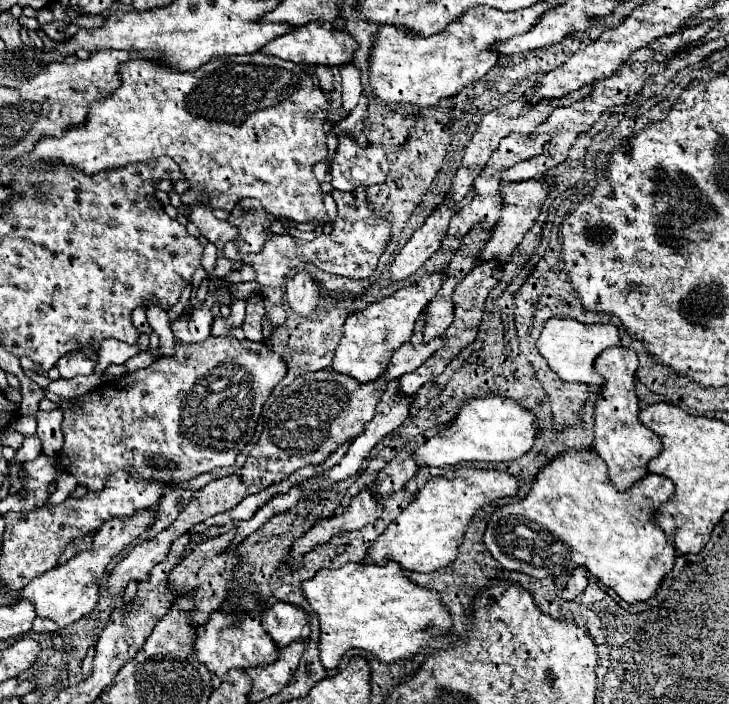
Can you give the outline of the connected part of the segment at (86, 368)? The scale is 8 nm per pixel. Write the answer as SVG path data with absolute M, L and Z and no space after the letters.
M70 352L68 356L62 356L58 360L58 366L56 368L60 370L60 376L62 378L74 378L78 374L86 374L88 376L94 370L94 362L90 362L90 358L84 356L82 352Z

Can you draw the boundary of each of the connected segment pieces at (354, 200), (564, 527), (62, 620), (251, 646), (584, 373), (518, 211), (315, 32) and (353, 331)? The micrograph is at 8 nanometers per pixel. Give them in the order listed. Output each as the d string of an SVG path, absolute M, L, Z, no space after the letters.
M356 188L352 192L332 192L336 204L338 204L338 218L334 222L332 234L320 234L312 242L296 242L290 234L284 236L268 236L262 252L240 256L242 264L248 264L256 272L256 282L260 284L260 296L264 300L264 318L272 324L272 328L280 328L286 324L286 310L284 310L284 278L294 266L300 264L314 264L324 272L340 274L350 280L362 280L372 278L378 260L382 252L386 250L390 236L392 236L392 224L384 216L380 216L366 200L366 188Z
M568 452L538 472L530 494L520 504L514 508L502 506L492 512L492 518L484 532L484 544L506 570L524 572L532 578L546 578L562 574L568 568L584 566L604 586L614 588L614 592L628 604L646 602L656 596L662 580L668 572L672 572L678 556L674 538L666 536L654 518L658 506L672 500L672 496L674 484L658 474L648 474L628 492L618 492L612 486L608 468L598 454Z
M140 510L134 512L132 516L124 518L112 518L106 520L102 530L94 536L94 546L88 552L76 554L72 560L68 560L62 566L56 566L42 576L34 578L20 594L18 600L28 598L36 606L36 614L54 620L60 628L80 620L82 616L90 614L96 608L98 602L98 592L100 592L100 580L104 580L104 574L108 570L108 564L112 558L116 558L126 546L130 546L136 538L140 538L150 526L154 526L158 514L150 510Z
M214 612L206 624L198 626L198 638L194 648L196 658L210 670L214 688L222 684L222 678L230 668L252 668L258 664L272 664L280 654L280 648L272 644L272 638L268 636L268 632L264 632L260 624L260 612L246 614L244 618L240 618L240 624L234 622L232 614Z
M552 318L546 322L542 336L538 338L538 352L546 358L550 368L566 382L586 382L594 386L602 386L604 378L596 372L594 362L596 358L612 346L620 344L620 334L614 324L582 324L572 318L560 320Z
M532 178L532 180L524 180L524 182L504 182L502 184L502 196L504 196L504 204L502 204L502 218L498 220L498 224L494 226L492 238L488 240L488 244L482 250L482 258L480 260L492 260L492 258L500 258L500 264L508 262L514 248L522 242L524 234L536 224L538 214L542 210L544 200L550 194L550 188L554 186L554 180L542 180L542 178Z
M310 22L306 26L298 26L298 28L292 28L288 34L268 42L264 48L262 48L262 54L272 54L272 56L278 56L282 60L290 60L290 62L296 62L296 64L314 64L314 66L344 66L344 64L350 64L352 62L352 56L354 52L358 50L358 44L356 40L344 32L344 30L338 30L332 22Z
M438 270L430 276L424 276L420 282L396 290L392 296L374 302L372 306L358 310L346 318L344 324L344 336L340 340L340 346L336 350L332 368L342 374L352 374L352 378L360 382L372 382L376 380L384 368L388 366L388 360L404 340L408 340L414 332L414 320L424 310L424 306L434 298L434 294L440 290L444 282L444 272Z

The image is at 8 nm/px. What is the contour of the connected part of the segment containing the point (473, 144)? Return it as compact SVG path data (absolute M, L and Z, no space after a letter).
M584 86L584 88L572 92L572 94L568 94L568 96L564 96L564 98L540 100L538 104L528 104L526 100L516 100L516 102L510 102L510 104L502 106L502 108L496 108L496 110L484 114L484 118L482 118L482 122L480 122L476 134L472 136L472 140L470 140L466 152L464 152L464 160L462 160L462 166L458 168L458 172L456 172L456 178L454 178L454 182L452 182L452 190L446 194L444 200L446 200L448 204L456 204L456 202L460 202L460 200L470 192L470 188L472 188L476 176L480 176L480 172L484 170L484 164L488 162L488 156L492 156L492 152L498 148L498 144L500 144L500 140L502 140L504 136L514 134L514 132L532 134L534 128L536 128L538 124L542 124L544 120L548 120L548 116L552 114L554 108L572 106L574 102L578 102L578 100L582 100L582 98L586 98L586 96L590 96L590 92L592 92L592 86Z

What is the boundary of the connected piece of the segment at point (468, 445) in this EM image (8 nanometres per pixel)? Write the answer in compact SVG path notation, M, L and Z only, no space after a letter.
M488 396L478 400L468 400L452 426L442 434L426 440L414 458L420 466L454 466L462 462L510 462L524 456L536 440L538 420L532 412L524 410L520 404L500 396Z

